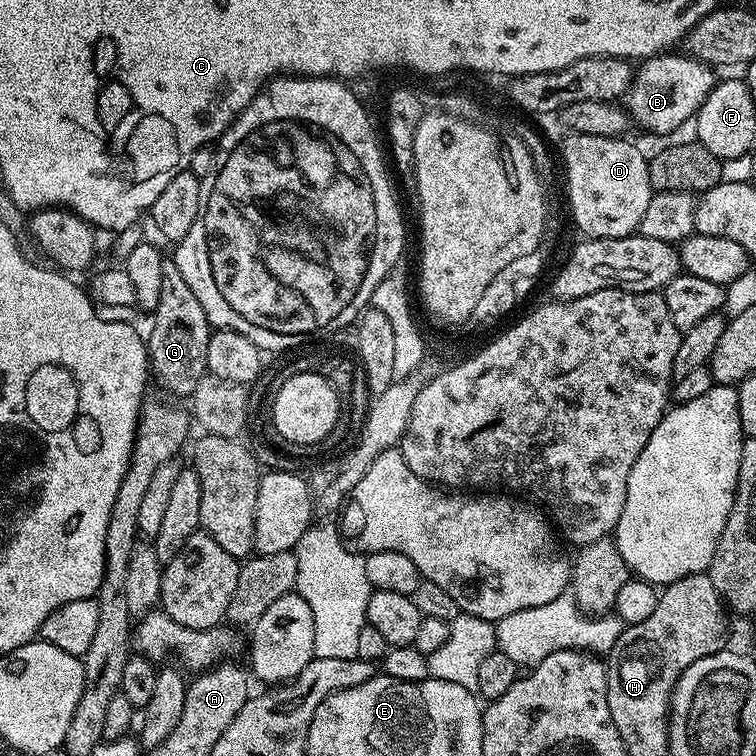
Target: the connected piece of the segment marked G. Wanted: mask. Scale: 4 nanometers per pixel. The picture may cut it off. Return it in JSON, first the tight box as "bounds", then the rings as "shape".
{"bounds":[146,256,212,397],"shape":[[[170,256],[162,262],[161,297],[152,316],[154,324],[146,336],[151,373],[155,381],[157,378],[161,386],[170,392],[169,395],[191,397],[198,382],[208,374],[207,347],[212,327],[201,302],[187,285],[175,259]]]}

